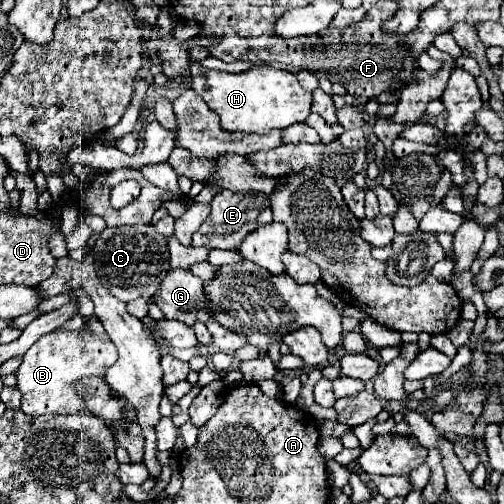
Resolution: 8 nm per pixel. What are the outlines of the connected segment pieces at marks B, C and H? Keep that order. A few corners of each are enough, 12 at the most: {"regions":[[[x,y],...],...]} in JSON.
{"regions":[[[102,323],[52,331],[24,355],[26,415],[86,411],[74,385],[118,353]],[[154,225],[104,229],[100,283],[122,303],[152,299],[170,271]],[[192,67],[190,87],[232,133],[306,121],[296,75]]]}

